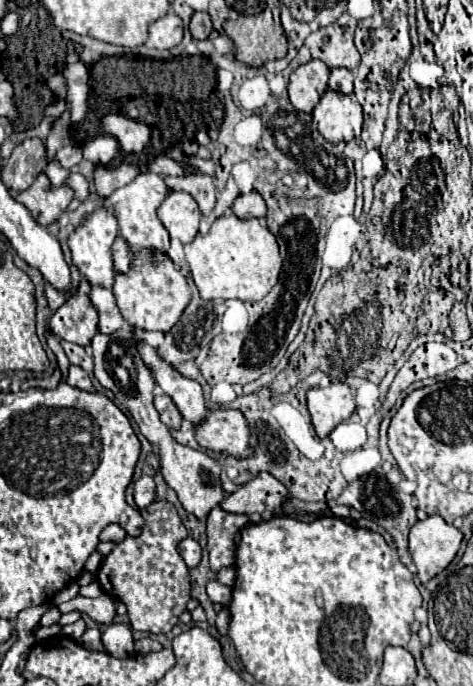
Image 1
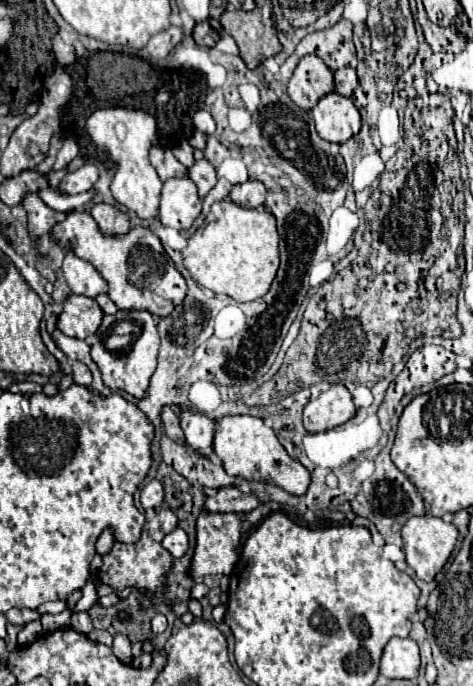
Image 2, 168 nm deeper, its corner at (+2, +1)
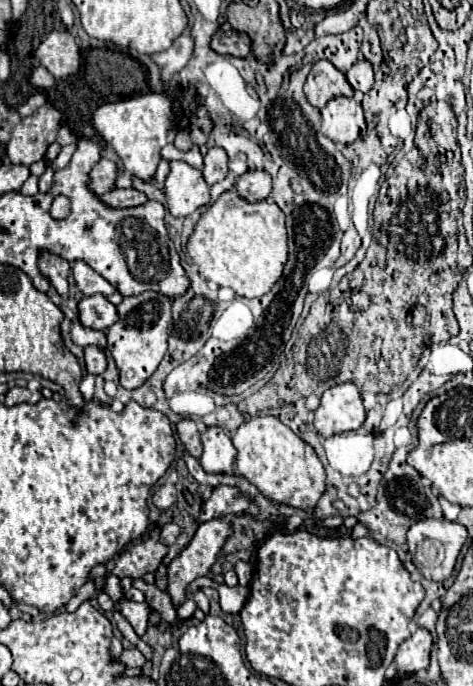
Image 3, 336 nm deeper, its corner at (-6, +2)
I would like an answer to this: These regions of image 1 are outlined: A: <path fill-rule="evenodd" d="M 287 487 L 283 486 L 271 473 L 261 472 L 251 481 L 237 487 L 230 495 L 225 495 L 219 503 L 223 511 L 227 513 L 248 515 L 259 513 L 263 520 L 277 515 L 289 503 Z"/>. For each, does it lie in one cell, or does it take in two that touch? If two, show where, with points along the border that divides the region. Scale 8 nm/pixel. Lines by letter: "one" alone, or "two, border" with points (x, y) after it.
A: one

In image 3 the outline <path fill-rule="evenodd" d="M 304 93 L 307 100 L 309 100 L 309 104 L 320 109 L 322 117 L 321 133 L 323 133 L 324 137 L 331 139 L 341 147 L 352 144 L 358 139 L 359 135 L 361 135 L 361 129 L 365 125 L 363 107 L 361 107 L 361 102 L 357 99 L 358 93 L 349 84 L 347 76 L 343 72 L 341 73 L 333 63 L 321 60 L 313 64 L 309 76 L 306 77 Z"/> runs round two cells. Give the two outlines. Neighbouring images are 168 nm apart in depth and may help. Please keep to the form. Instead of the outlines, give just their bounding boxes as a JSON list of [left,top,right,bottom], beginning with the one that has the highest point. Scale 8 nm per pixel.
[[304,60,358,109],[321,97,365,147]]

